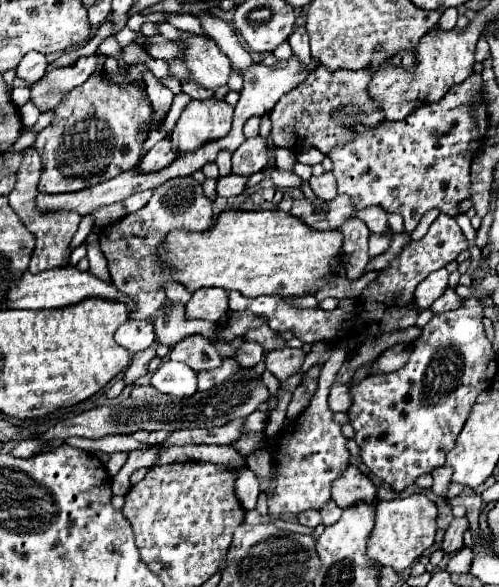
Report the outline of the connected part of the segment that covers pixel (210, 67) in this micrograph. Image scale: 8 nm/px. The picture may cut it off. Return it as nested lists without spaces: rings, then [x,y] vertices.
[[[191,35],[187,41],[177,41],[177,45],[185,49],[185,59],[169,61],[173,77],[177,77],[179,81],[189,77],[211,91],[217,91],[227,83],[231,65],[221,49],[217,49],[217,43],[213,39]]]

